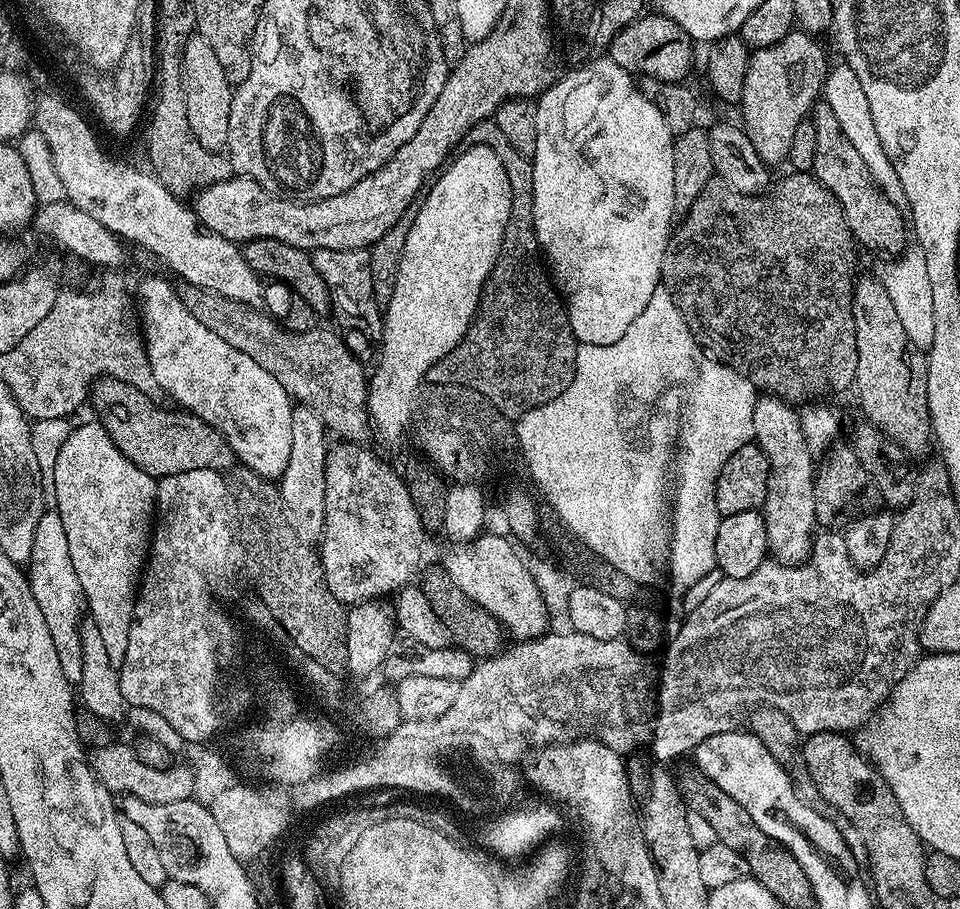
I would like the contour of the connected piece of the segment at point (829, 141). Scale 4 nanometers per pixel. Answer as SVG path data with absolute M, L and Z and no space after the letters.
M817 103L810 113L810 119L814 126L814 166L811 175L820 180L822 186L826 186L826 190L830 190L830 194L834 194L834 198L842 206L842 214L850 226L852 239L861 249L869 248L872 252L892 252L891 254L903 253L906 248L906 216L901 205L881 192L870 170L866 170L866 162L862 162L862 154L858 154L850 138L842 134L838 117L828 104Z

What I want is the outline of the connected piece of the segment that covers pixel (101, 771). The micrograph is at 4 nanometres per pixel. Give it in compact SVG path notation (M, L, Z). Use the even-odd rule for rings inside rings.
M113 742L95 749L91 753L90 763L94 774L108 787L109 792L140 798L142 802L182 802L191 797L194 788L194 774L187 763L173 762L167 768L146 766L146 762L138 759L138 754L134 754L132 745L128 742Z

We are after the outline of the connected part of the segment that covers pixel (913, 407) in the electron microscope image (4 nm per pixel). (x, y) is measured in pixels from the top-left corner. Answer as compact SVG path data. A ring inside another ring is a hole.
M857 275L852 286L852 317L858 342L858 370L854 393L860 399L860 408L867 423L873 424L882 434L889 436L902 450L913 458L919 458L928 447L933 447L932 419L928 409L926 394L926 378L928 377L928 362L925 353L906 335L902 326L902 318L894 310L894 302L890 302L890 294L886 294L883 279L872 276Z

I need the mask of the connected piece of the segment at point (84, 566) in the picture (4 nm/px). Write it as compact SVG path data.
M92 418L89 424L76 424L72 433L62 442L58 458L54 462L54 474L50 478L50 492L56 495L54 511L62 518L66 529L66 546L70 546L70 562L74 562L74 574L82 582L84 602L90 623L98 626L106 655L120 669L126 658L126 646L130 642L130 622L136 605L136 594L146 563L146 553L154 531L156 511L157 477L146 474L130 458L126 458L114 446L110 434L101 426L99 419Z

